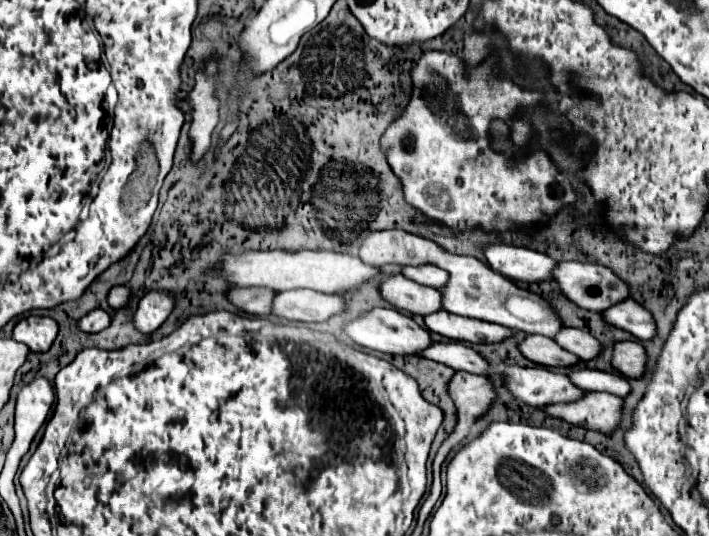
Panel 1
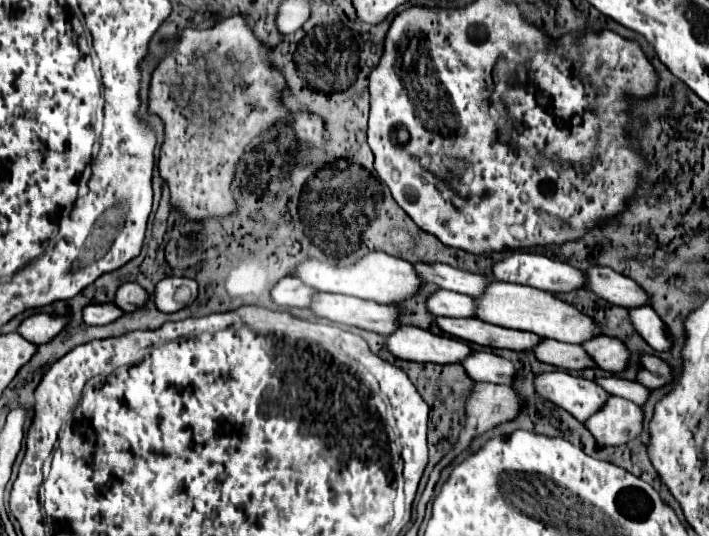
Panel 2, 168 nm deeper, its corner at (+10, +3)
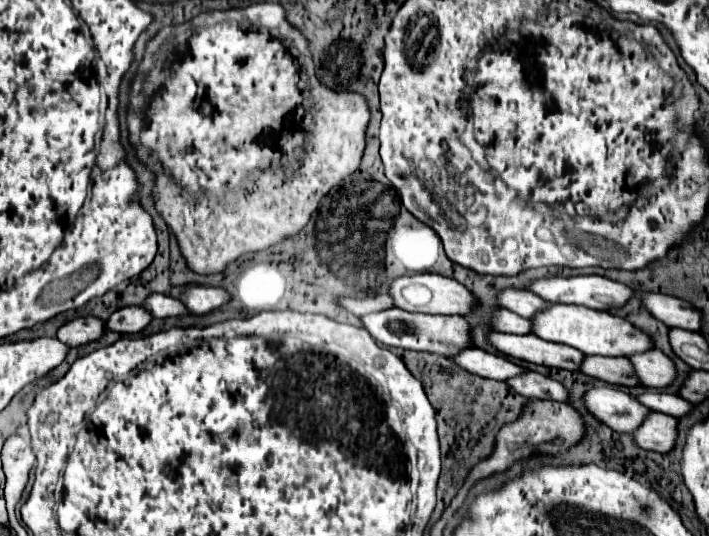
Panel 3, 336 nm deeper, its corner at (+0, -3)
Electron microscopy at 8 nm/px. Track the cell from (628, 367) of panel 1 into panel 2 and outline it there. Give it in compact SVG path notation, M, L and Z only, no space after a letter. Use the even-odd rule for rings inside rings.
M656 355L642 357L642 371L638 373L638 383L648 389L660 389L672 381L672 367Z

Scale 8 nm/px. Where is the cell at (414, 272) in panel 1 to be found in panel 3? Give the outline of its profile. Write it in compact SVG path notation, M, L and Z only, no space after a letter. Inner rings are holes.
M504 289L496 293L496 301L500 307L506 307L520 317L530 317L534 315L536 309L542 309L544 305L548 305L548 301L542 301L538 295L526 289Z

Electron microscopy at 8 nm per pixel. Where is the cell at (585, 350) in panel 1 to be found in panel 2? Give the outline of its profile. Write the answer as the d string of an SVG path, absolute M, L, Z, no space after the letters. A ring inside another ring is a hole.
M600 335L600 337L594 337L592 341L586 341L582 347L592 355L592 359L604 371L622 373L628 367L630 351L628 351L626 343L622 343L620 339Z

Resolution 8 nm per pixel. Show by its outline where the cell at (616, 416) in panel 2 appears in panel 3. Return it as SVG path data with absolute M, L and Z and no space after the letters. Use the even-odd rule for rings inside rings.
M650 411L640 427L634 429L630 435L634 443L642 449L668 453L676 443L676 417Z

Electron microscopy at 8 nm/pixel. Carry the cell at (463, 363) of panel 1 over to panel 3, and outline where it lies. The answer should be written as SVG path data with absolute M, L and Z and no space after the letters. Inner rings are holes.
M524 371L516 377L504 381L514 393L528 399L552 399L552 401L568 401L568 391L554 379L544 377L534 371Z

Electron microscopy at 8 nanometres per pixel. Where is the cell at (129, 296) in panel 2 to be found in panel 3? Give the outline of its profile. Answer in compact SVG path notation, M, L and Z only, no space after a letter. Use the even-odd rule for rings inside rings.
M154 293L154 295L148 295L142 303L144 309L148 309L148 313L152 317L176 317L176 315L182 315L186 313L184 305L170 297L170 295L162 295L162 293Z

